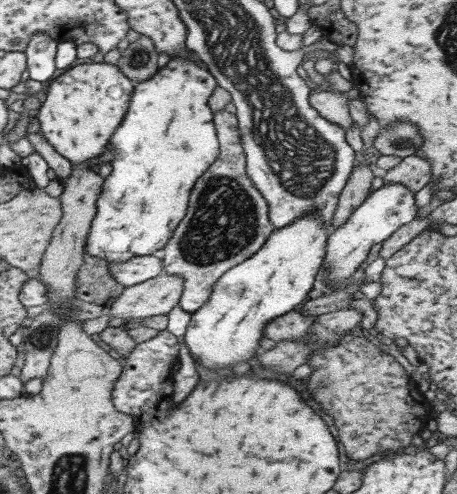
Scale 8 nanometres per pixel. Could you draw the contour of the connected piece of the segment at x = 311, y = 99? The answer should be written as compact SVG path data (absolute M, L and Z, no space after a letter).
M351 87L347 92L340 93L329 89L317 89L308 96L308 103L332 124L337 124L344 131L350 126L356 126L350 120L349 100L359 98L357 88Z

